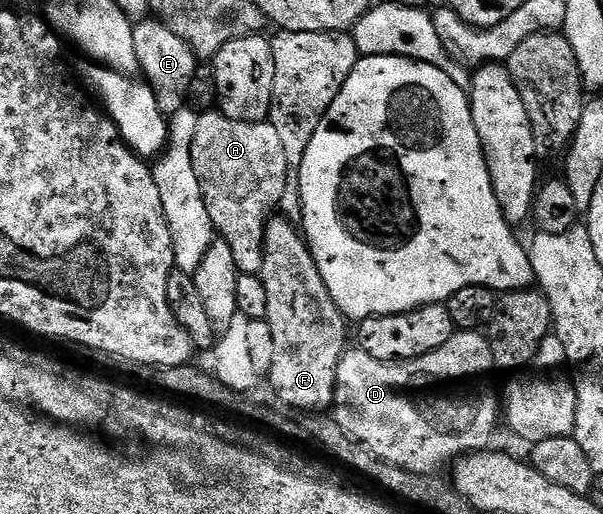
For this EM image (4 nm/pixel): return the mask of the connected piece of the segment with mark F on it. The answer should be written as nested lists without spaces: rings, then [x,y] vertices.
[[[282,215],[267,220],[261,271],[257,274],[269,302],[267,323],[273,335],[271,389],[295,409],[327,411],[335,404],[337,367],[349,341],[349,329],[329,295],[300,230]]]

